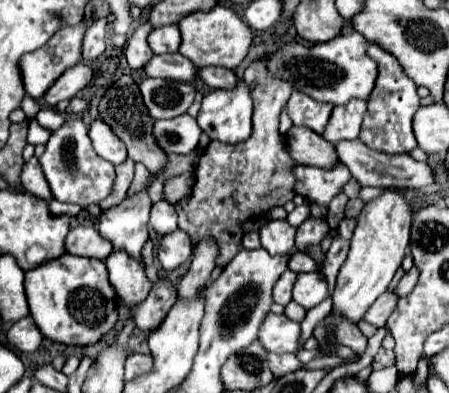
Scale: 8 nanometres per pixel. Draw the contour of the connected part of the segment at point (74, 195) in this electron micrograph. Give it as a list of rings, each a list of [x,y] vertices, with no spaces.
[[[66,119],[64,125],[50,135],[46,151],[40,157],[40,165],[50,183],[54,199],[76,203],[82,209],[86,209],[88,205],[98,205],[102,199],[106,199],[112,193],[116,179],[114,165],[96,155],[88,137],[88,127],[80,119]]]

